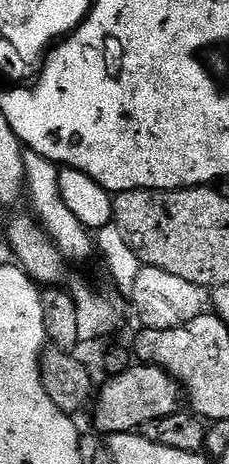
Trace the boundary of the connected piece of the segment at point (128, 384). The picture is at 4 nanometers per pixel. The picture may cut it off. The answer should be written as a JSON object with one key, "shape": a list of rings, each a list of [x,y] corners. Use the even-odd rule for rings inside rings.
{"shape":[[[136,363],[123,374],[110,376],[106,381],[102,389],[100,386],[99,400],[91,409],[93,425],[97,428],[94,430],[98,434],[135,433],[141,430],[144,424],[171,416],[182,408],[181,386],[167,370],[152,363]],[[100,397],[101,402],[99,402]]]}

